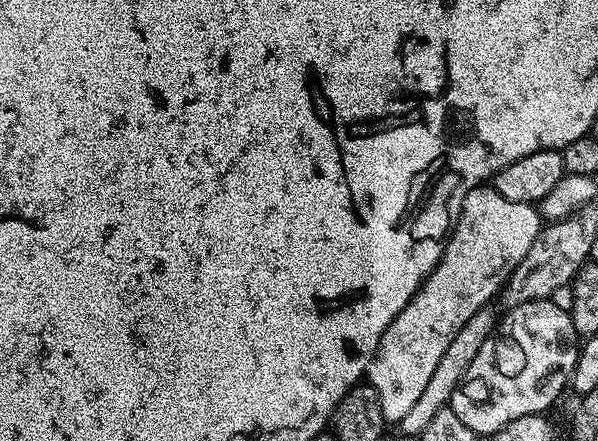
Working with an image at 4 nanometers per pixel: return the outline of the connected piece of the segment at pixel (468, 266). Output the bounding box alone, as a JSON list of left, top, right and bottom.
[367,186,541,425]

